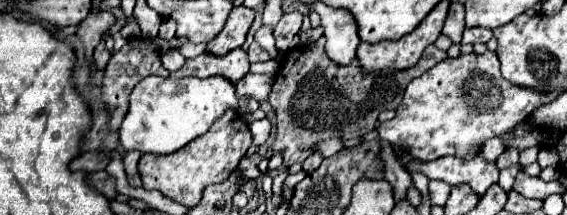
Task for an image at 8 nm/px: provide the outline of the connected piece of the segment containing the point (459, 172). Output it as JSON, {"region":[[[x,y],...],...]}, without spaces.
{"region":[[[481,154],[465,160],[459,156],[443,156],[435,162],[411,162],[411,170],[423,172],[431,180],[443,180],[449,186],[467,184],[477,196],[483,196],[489,186],[497,184],[497,164],[487,162]]]}

